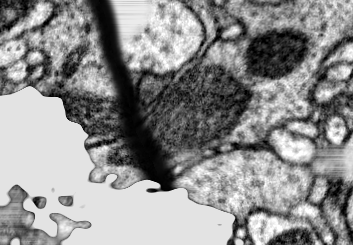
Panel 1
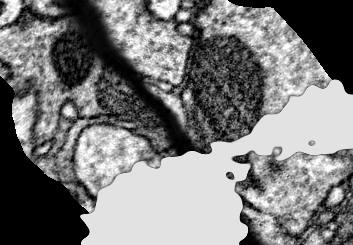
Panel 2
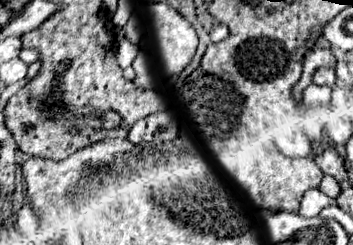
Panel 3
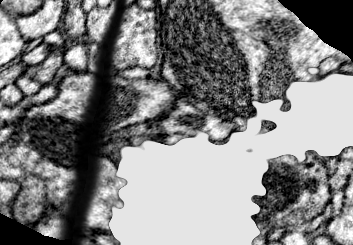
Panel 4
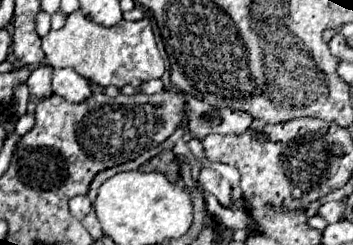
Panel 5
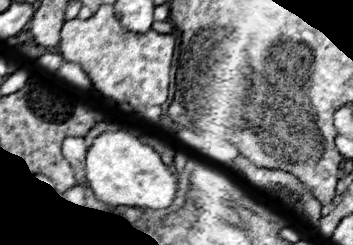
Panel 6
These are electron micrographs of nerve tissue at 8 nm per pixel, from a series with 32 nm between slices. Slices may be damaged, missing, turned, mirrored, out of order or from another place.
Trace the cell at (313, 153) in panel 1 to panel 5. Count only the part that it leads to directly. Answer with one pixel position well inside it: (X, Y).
(68, 84)

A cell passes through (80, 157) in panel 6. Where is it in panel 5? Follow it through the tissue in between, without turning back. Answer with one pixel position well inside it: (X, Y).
(79, 206)

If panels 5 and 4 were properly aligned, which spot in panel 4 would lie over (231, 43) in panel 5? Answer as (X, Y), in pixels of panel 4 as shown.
(225, 52)

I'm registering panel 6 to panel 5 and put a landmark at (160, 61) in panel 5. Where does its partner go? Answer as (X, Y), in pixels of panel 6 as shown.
(166, 88)

